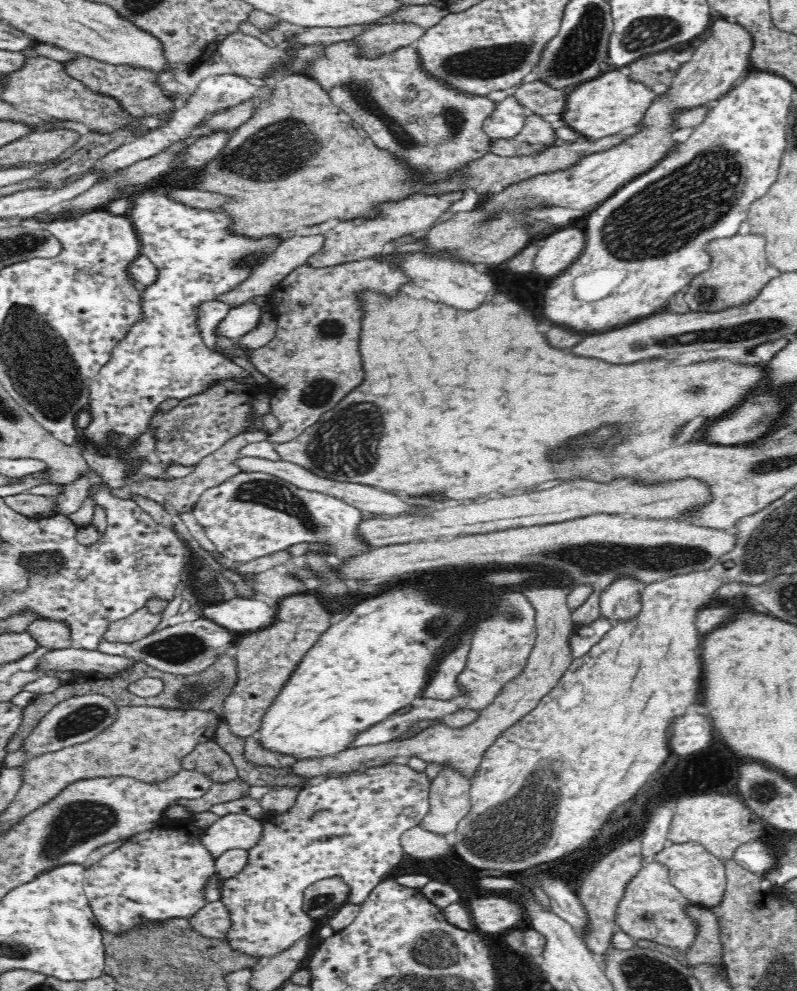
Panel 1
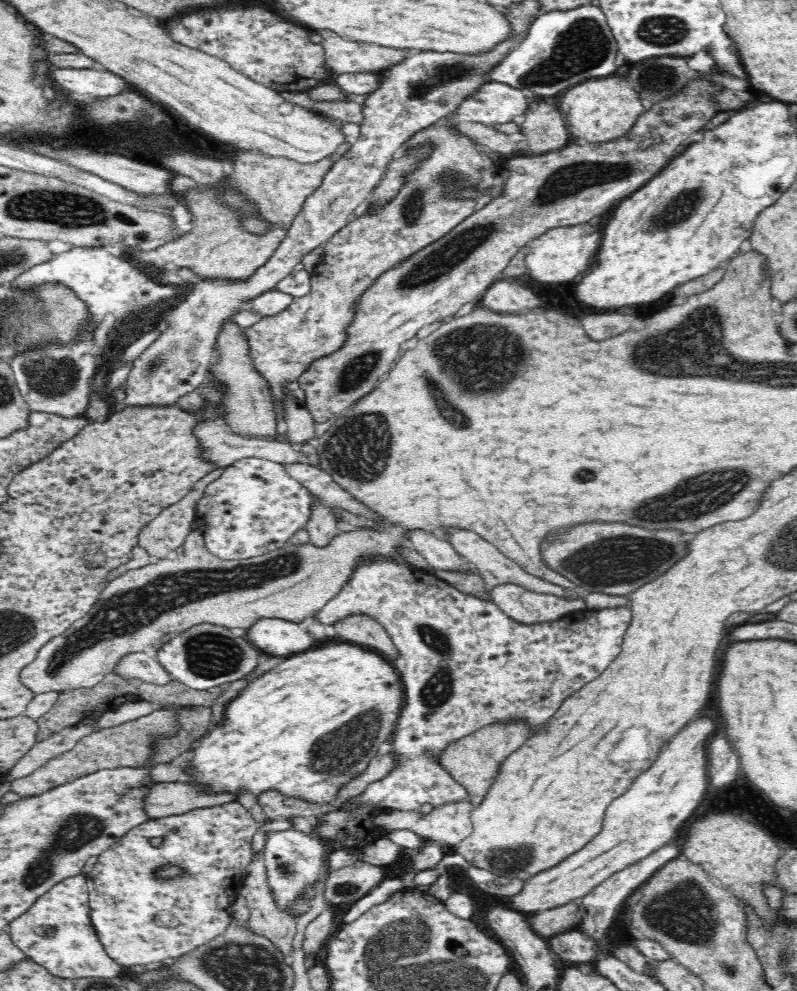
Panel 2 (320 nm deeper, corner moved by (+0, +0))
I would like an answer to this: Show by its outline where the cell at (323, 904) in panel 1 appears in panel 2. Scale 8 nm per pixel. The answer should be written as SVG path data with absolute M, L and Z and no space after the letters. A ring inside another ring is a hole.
M358 860L353 865L329 872L324 886L324 900L332 905L354 903L385 878L382 867Z

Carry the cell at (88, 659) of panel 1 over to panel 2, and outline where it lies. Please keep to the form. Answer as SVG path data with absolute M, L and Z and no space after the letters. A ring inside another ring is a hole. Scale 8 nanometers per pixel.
M151 651L132 653L121 658L115 670L124 678L140 678L144 683L168 686L172 678Z

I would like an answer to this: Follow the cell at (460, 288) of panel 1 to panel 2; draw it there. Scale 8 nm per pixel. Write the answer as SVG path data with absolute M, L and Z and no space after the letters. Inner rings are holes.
M496 281L481 296L484 308L494 312L520 312L522 308L534 310L542 306L542 300L528 288L512 282Z

